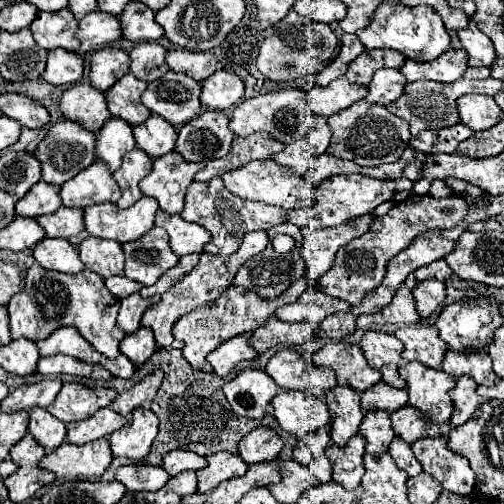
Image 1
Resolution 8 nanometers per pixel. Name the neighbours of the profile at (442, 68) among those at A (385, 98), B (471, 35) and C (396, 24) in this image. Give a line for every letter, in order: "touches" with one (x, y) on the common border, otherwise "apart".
A: touches (403, 74)
B: touches (465, 53)
C: touches (429, 60)

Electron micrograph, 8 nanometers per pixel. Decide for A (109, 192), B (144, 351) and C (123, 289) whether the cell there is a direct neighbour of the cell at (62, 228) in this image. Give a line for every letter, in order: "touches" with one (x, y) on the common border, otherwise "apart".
A: touches (73, 206)
B: apart
C: apart

